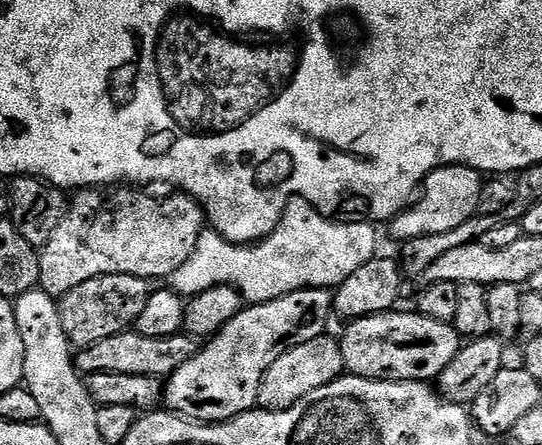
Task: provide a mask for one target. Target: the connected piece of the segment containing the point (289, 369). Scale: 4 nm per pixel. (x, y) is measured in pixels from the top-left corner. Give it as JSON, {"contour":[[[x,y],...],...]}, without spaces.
{"contour":[[[323,336],[308,340],[308,344],[291,346],[264,376],[258,393],[258,406],[263,410],[287,410],[304,400],[312,392],[324,388],[343,377],[342,343],[337,337]]]}

